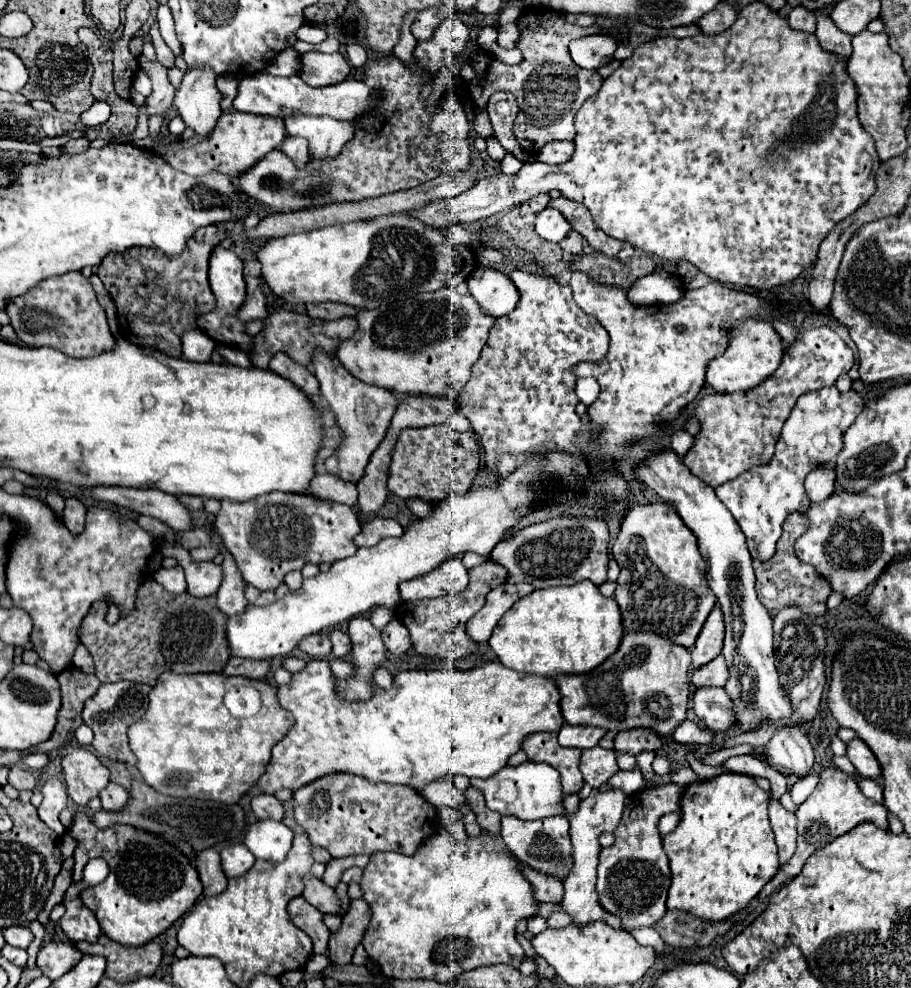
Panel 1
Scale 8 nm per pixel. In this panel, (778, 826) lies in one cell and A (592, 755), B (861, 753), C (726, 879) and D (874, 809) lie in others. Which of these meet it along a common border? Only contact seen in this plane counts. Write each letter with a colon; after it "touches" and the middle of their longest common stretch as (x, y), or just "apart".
A: apart
B: apart
C: touches (773, 832)
D: touches (796, 840)

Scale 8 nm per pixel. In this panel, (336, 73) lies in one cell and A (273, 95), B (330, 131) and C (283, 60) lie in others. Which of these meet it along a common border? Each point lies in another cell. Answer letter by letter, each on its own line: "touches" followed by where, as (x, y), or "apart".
A: touches (320, 87)
B: apart
C: touches (300, 64)

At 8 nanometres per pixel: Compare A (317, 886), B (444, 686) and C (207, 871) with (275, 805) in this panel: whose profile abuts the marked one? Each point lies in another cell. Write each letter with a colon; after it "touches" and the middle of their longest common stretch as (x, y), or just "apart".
A: apart
B: touches (265, 794)
C: apart

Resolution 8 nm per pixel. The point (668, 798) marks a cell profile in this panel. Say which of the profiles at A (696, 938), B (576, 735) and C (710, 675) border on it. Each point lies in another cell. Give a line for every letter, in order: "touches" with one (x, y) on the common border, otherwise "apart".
A: touches (660, 917)
B: apart
C: apart

